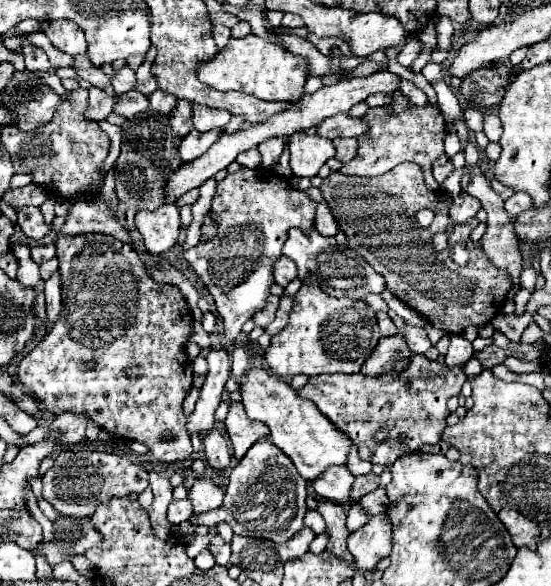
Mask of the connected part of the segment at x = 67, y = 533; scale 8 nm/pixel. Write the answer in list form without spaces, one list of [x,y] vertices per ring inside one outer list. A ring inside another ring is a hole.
[[[59,515],[59,519],[53,523],[53,539],[49,543],[37,545],[31,553],[43,555],[47,563],[53,567],[63,561],[71,561],[73,555],[83,555],[87,549],[101,545],[101,533],[95,529],[91,517],[73,519]]]

